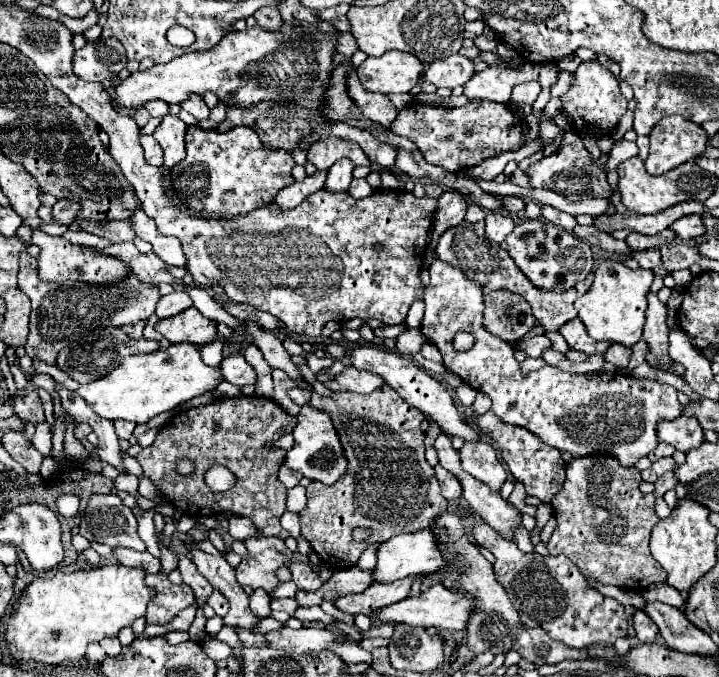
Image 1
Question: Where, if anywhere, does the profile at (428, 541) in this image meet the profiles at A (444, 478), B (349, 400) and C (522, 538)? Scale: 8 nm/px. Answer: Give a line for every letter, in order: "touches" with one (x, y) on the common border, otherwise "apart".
A: apart
B: touches (405, 531)
C: apart

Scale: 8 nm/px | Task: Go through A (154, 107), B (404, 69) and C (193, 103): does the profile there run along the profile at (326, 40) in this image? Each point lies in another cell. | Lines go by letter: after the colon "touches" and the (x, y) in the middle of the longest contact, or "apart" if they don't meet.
A: touches (156, 99)
B: apart
C: touches (189, 95)

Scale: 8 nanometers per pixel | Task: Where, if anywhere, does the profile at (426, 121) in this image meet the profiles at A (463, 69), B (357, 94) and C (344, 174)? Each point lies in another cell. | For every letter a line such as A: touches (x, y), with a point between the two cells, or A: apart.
A: apart
B: touches (393, 121)
C: apart

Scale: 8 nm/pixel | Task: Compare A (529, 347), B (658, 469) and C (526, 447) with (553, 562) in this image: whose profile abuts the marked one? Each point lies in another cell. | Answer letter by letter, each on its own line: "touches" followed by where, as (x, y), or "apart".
A: apart
B: apart
C: apart

